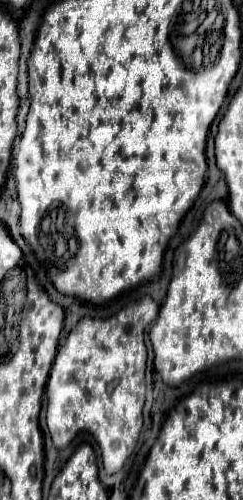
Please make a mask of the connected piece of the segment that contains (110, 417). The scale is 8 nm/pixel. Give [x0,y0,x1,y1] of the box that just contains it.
[47,296,159,476]

